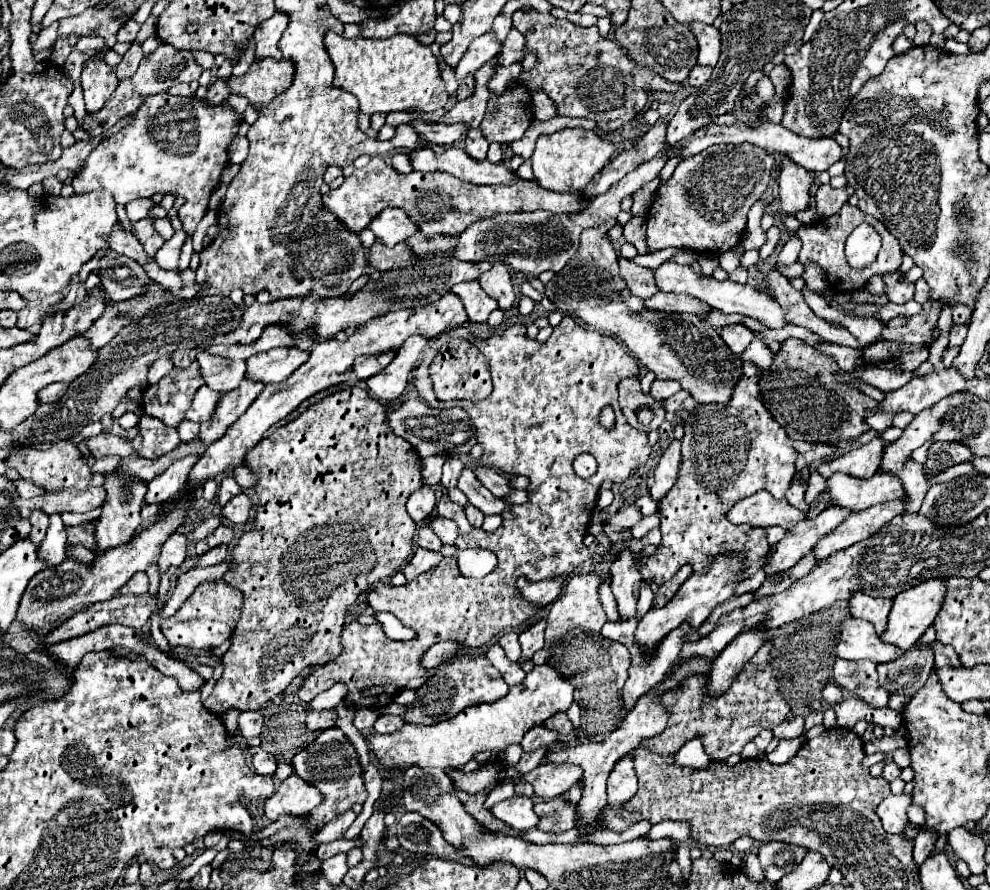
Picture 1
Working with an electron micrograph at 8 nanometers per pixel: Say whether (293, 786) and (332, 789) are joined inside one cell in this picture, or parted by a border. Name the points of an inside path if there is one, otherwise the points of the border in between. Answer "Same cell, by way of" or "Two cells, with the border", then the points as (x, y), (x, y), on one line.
Two cells, with the border (269, 823), (276, 822), (282, 815), (306, 816), (323, 802), (323, 793), (304, 778), (297, 776), (295, 772)

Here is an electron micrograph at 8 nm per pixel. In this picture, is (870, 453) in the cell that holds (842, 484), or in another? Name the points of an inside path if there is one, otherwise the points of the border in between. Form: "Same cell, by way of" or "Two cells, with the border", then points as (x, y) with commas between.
Two cells, with the border (828, 479), (831, 478), (833, 474), (836, 473), (847, 474), (847, 476), (853, 478), (867, 479), (872, 478), (878, 471), (881, 471)

